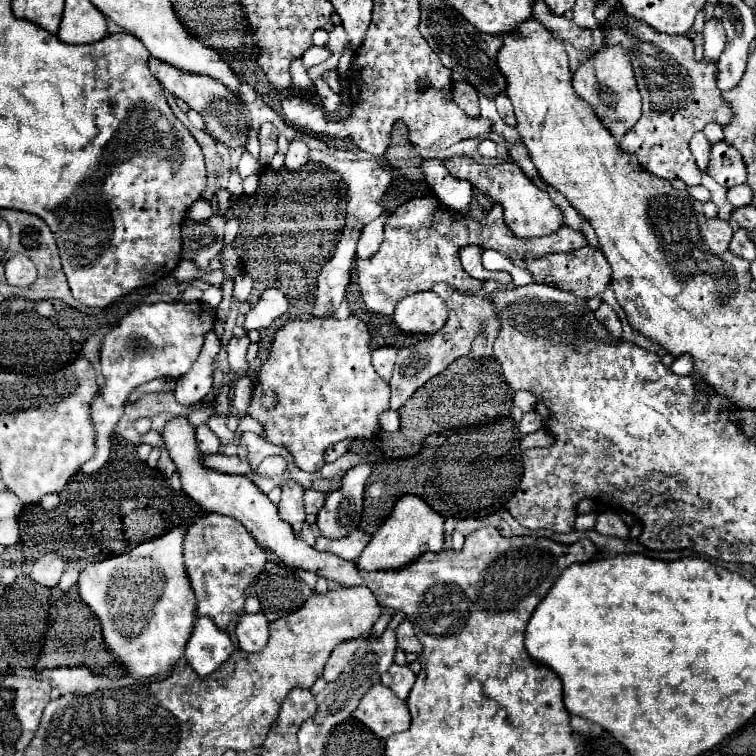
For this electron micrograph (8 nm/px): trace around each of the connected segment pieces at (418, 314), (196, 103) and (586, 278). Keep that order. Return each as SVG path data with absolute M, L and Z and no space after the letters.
M434 292L410 294L396 306L394 322L402 332L410 334L434 334L448 320L448 308L444 300Z
M150 56L148 64L150 64L150 72L160 80L160 84L170 94L184 100L192 110L196 110L204 118L204 122L208 126L208 134L216 142L222 142L228 148L246 146L246 136L248 136L248 130L250 130L250 112L248 112L246 104L230 88L226 88L222 82L218 82L218 80L214 80L210 76L192 74L192 72L180 70L176 66L164 64L162 60L156 60L154 56Z
M584 246L580 250L564 252L564 254L546 254L540 258L530 256L524 260L524 264L526 264L526 270L532 274L534 282L556 286L560 290L572 292L574 296L578 296L582 300L602 296L606 286L610 284L610 266L608 266L604 254L594 246Z

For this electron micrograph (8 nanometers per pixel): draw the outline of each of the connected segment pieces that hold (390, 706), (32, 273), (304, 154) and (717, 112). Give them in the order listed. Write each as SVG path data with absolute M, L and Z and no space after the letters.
M374 684L364 694L352 716L380 738L404 732L410 726L410 712L406 702L382 684Z
M16 254L6 262L6 282L10 286L20 286L20 288L30 288L36 282L36 266L30 258Z
M292 140L290 142L290 148L286 152L286 168L288 170L294 170L294 168L300 168L302 164L308 162L308 146L302 142L302 140Z
M616 8L608 16L608 28L604 28L604 46L612 44L622 44L632 58L632 66L636 72L636 82L642 94L642 116L628 130L624 136L622 148L628 154L634 154L642 168L652 172L658 178L664 180L684 180L686 184L700 184L702 172L698 170L692 152L688 148L688 142L694 132L700 132L708 122L716 122L720 126L726 126L732 120L732 108L730 104L720 96L720 90L716 88L716 62L711 62L702 58L694 58L694 44L690 42L688 36L670 36L670 34L660 34L654 28L648 28L648 24L636 24L632 16L626 16L624 10Z

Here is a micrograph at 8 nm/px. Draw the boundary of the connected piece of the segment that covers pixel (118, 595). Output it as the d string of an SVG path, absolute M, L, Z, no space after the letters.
M176 526L168 534L146 540L120 556L108 556L100 564L88 564L80 572L82 600L100 618L110 652L134 678L170 672L192 634L196 600L182 554L186 532L188 526Z

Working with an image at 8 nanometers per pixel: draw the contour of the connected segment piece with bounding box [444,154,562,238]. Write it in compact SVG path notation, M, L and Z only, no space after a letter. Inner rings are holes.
M456 154L452 158L444 160L444 166L450 176L458 180L468 180L472 188L478 188L484 192L492 204L500 204L504 208L504 222L514 232L516 238L536 238L536 236L548 236L556 232L562 226L562 212L556 208L550 200L550 196L536 188L532 180L524 176L524 172L516 164L496 164L496 166L484 166L474 162L472 156Z

